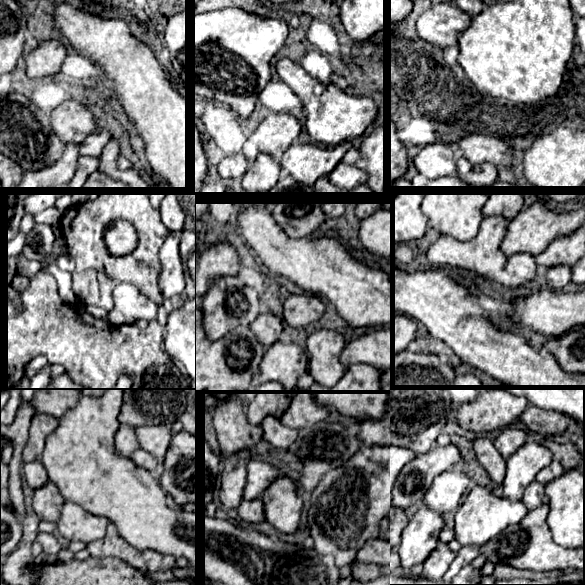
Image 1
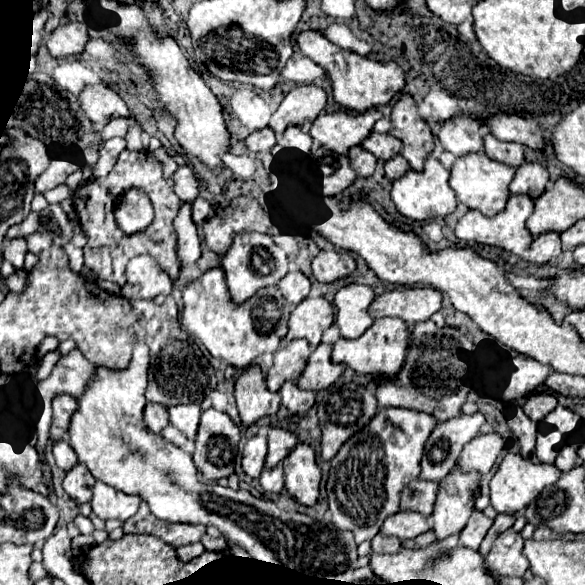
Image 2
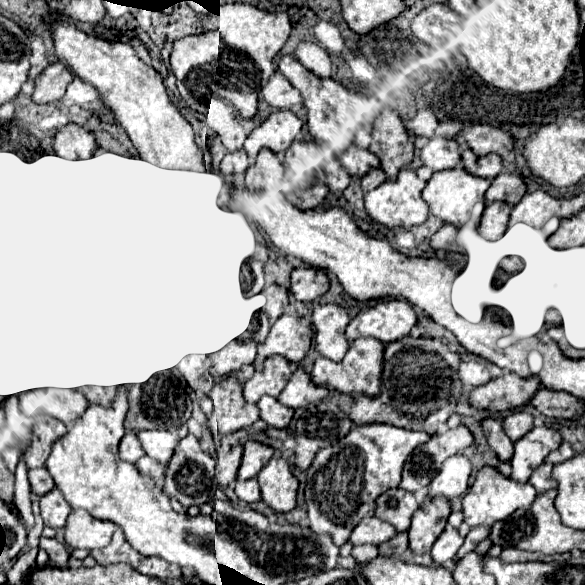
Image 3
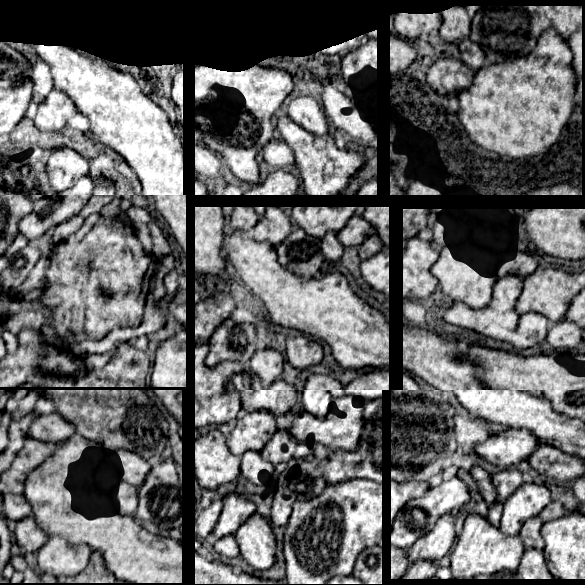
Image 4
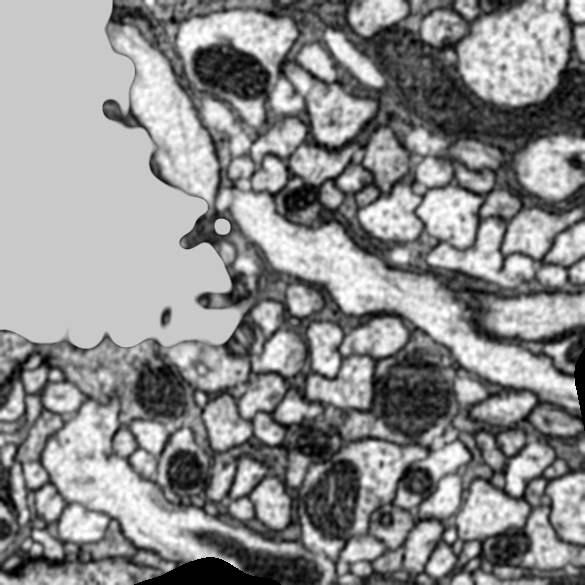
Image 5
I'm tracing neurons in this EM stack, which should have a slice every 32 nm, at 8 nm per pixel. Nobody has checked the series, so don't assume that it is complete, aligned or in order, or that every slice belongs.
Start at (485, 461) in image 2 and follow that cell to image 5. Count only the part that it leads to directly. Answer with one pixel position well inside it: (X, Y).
(448, 498)

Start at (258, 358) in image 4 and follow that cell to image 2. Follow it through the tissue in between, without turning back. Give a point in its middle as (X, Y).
(297, 287)

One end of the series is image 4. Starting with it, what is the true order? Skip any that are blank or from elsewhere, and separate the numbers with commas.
4, 5, 3, 1, 2

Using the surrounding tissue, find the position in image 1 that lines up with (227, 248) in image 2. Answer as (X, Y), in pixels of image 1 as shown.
(202, 290)

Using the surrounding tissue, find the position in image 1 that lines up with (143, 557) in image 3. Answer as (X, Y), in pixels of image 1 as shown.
(137, 551)

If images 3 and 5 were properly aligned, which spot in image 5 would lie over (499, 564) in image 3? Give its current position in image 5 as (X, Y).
(493, 581)

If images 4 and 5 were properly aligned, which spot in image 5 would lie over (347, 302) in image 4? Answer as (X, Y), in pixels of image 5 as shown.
(347, 248)

